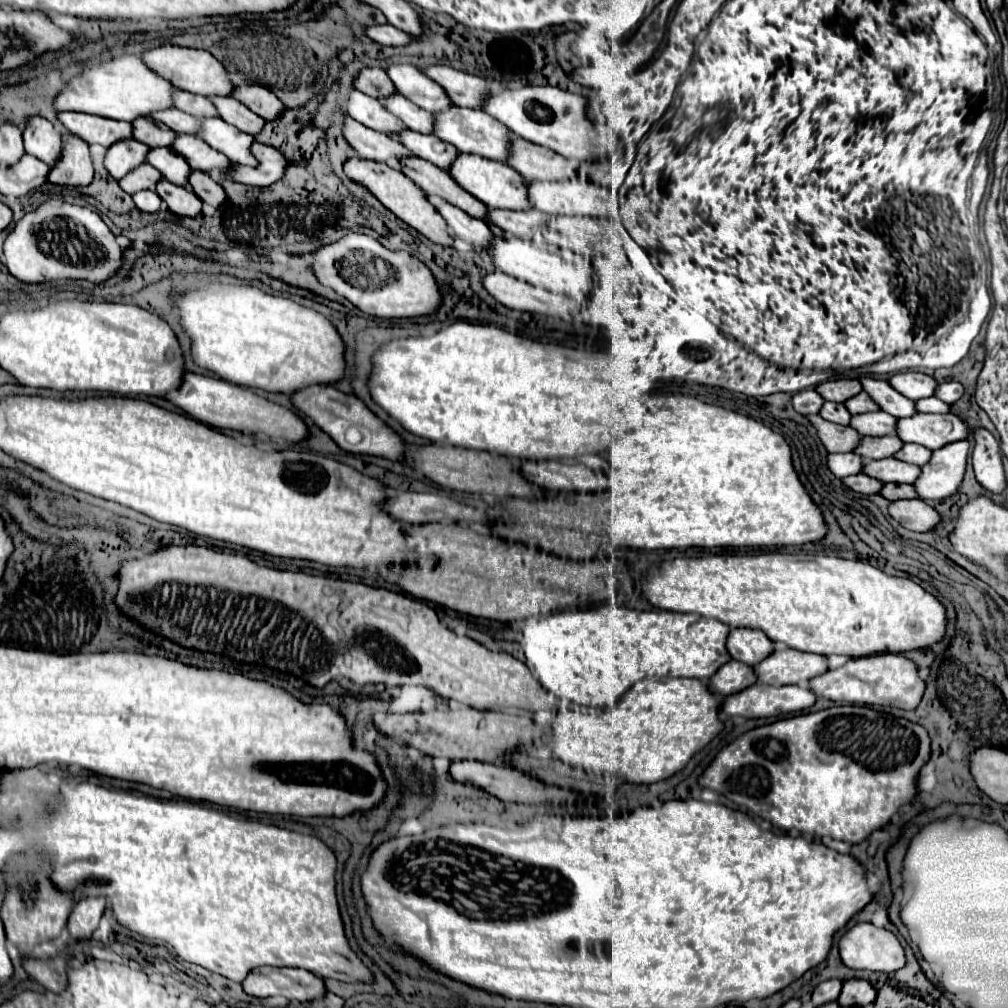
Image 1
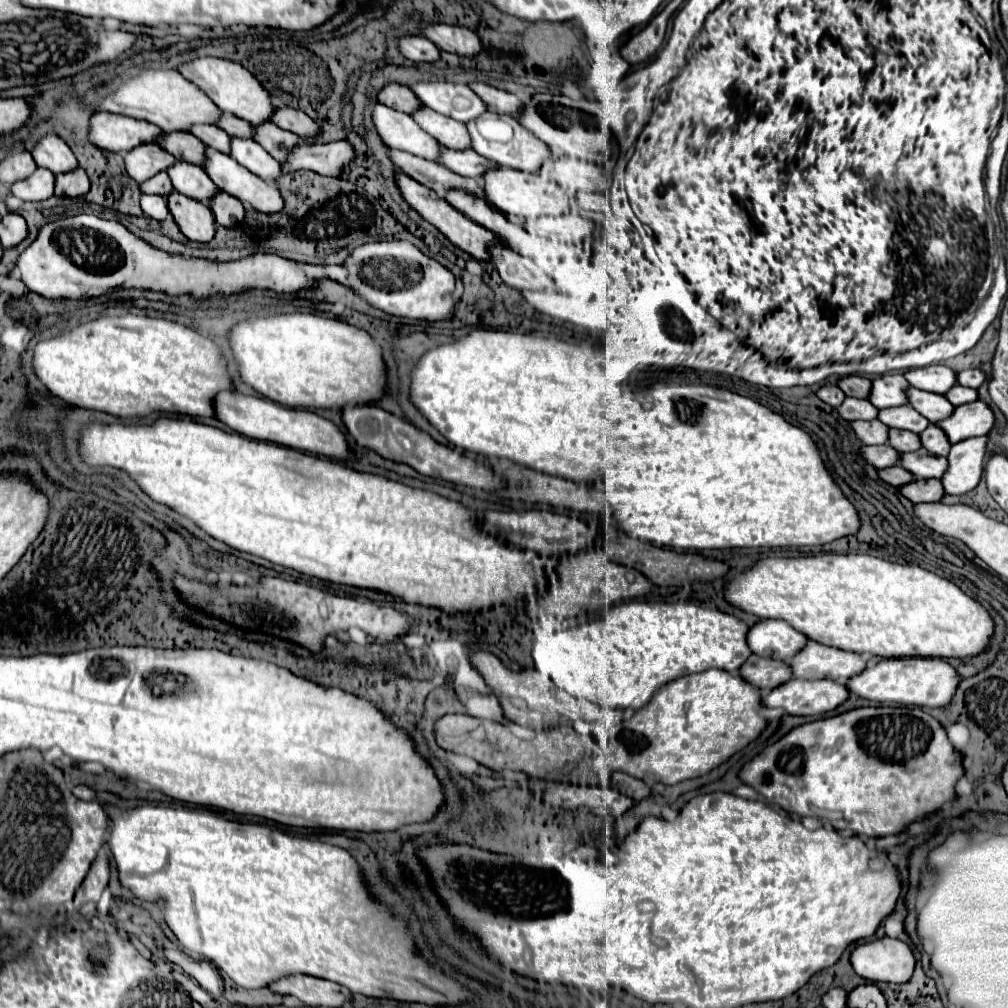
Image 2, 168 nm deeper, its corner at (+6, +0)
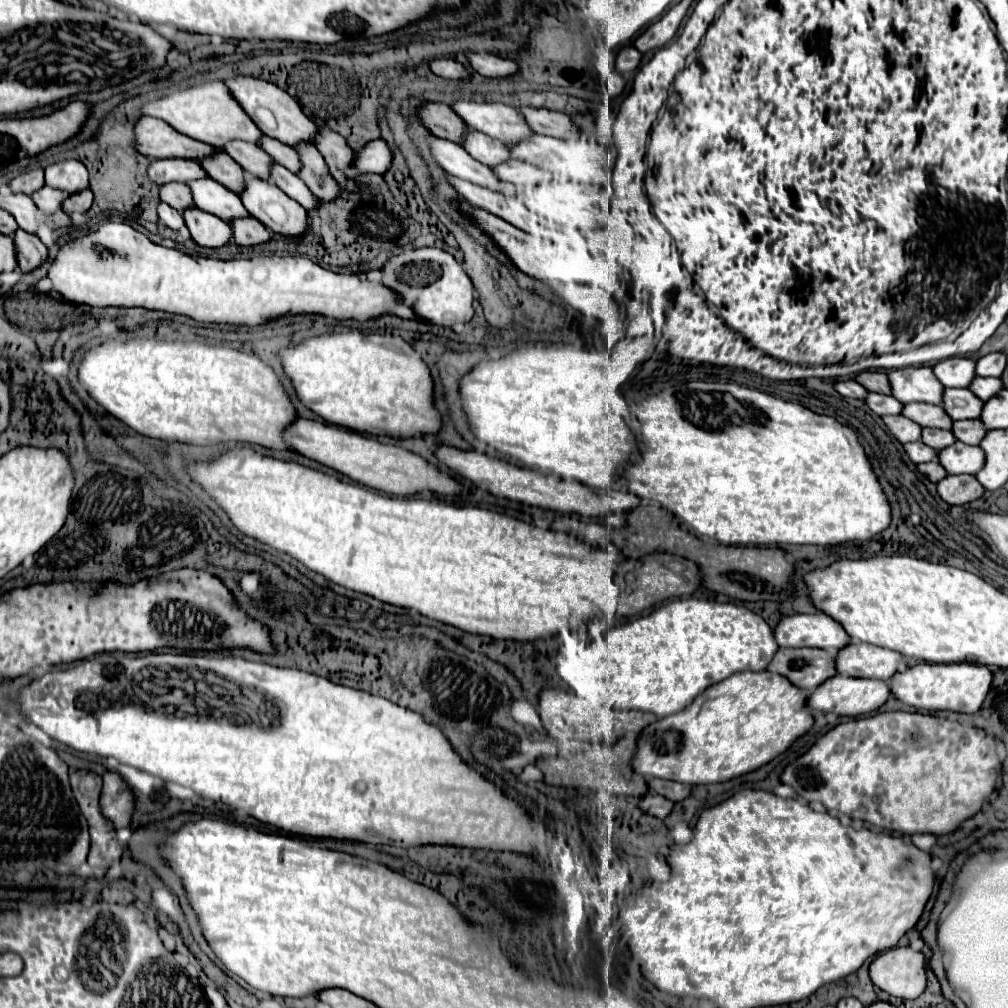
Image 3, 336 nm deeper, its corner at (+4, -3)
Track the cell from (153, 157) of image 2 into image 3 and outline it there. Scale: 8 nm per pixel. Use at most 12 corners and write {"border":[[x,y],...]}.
{"border":[[184,158],[154,160],[148,168],[156,184],[208,178]]}

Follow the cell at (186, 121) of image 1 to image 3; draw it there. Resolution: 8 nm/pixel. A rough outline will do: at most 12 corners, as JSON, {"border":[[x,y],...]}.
{"border":[[234,140],[224,150],[252,176],[270,180],[272,156]]}

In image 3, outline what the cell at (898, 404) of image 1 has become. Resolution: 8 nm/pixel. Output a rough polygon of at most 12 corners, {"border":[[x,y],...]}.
{"border":[[946,388],[944,410],[954,420],[978,418],[982,402],[970,388]]}

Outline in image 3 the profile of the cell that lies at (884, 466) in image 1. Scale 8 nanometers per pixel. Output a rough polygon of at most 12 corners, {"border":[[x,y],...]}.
{"border":[[956,442],[938,460],[948,474],[976,474],[986,462],[978,446]]}

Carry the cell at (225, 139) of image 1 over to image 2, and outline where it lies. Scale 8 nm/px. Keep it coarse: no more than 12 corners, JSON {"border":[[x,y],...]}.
{"border":[[230,137],[230,157],[264,181],[280,163],[252,139]]}

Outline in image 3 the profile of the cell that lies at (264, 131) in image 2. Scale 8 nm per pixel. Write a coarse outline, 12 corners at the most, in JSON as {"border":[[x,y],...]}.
{"border":[[300,146],[298,176],[320,196],[336,200],[340,188],[328,172],[322,154]]}

